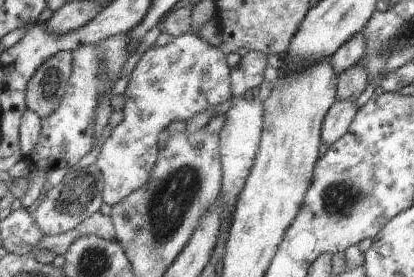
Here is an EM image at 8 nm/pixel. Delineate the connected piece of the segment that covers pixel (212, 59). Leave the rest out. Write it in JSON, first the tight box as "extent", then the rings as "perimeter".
{"extent":[95,33,232,207],"perimeter":[[[184,33],[174,37],[172,42],[164,46],[150,47],[134,64],[135,67],[128,75],[128,84],[123,93],[124,118],[102,144],[95,162],[101,170],[104,181],[101,199],[112,207],[148,182],[160,152],[157,148],[158,134],[163,129],[166,129],[174,120],[188,122],[199,112],[215,108],[232,97],[231,70],[227,65],[225,54],[222,54],[218,47],[210,46],[196,33]]]}

